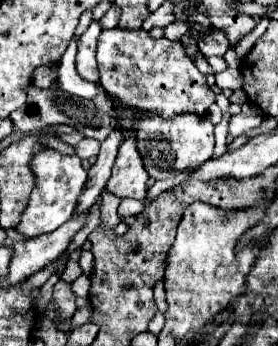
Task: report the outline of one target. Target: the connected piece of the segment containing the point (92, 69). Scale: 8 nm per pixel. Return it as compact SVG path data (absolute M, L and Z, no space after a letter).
M92 20L86 32L78 38L78 54L76 68L78 74L88 82L98 82L98 64L96 64L96 38L102 26L98 20Z

